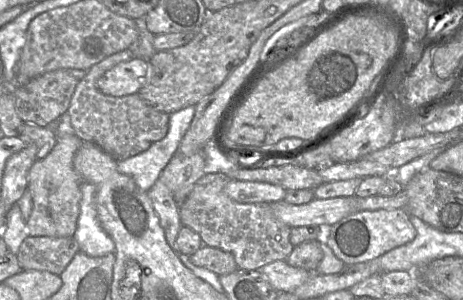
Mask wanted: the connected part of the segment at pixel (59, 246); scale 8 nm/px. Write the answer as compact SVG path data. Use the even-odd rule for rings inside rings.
M27 236L18 251L22 270L46 271L61 275L80 251L74 237Z

